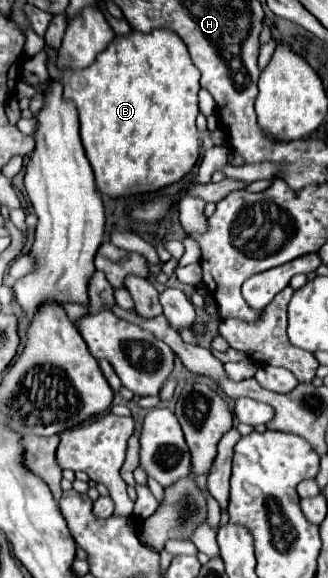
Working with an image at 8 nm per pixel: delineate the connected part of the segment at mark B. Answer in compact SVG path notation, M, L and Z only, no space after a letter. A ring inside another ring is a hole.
M158 28L158 30L152 30L148 34L142 34L138 30L132 30L130 34L126 36L116 36L104 52L100 52L94 60L92 66L88 68L82 68L82 70L59 70L50 60L47 61L47 69L51 78L60 78L62 84L64 84L64 98L72 100L78 108L78 114L80 114L80 138L82 138L82 144L84 144L84 150L86 150L86 156L92 164L92 170L94 170L94 176L96 176L96 186L100 192L108 194L111 198L117 197L136 197L143 194L143 192L158 192L168 186L168 184L174 184L178 182L182 176L186 176L192 166L196 164L198 160L198 130L196 130L196 116L198 116L198 90L200 90L200 74L198 74L198 68L194 66L194 62L190 60L190 54L186 50L186 44L176 36L172 34L172 30L166 30L166 28Z

